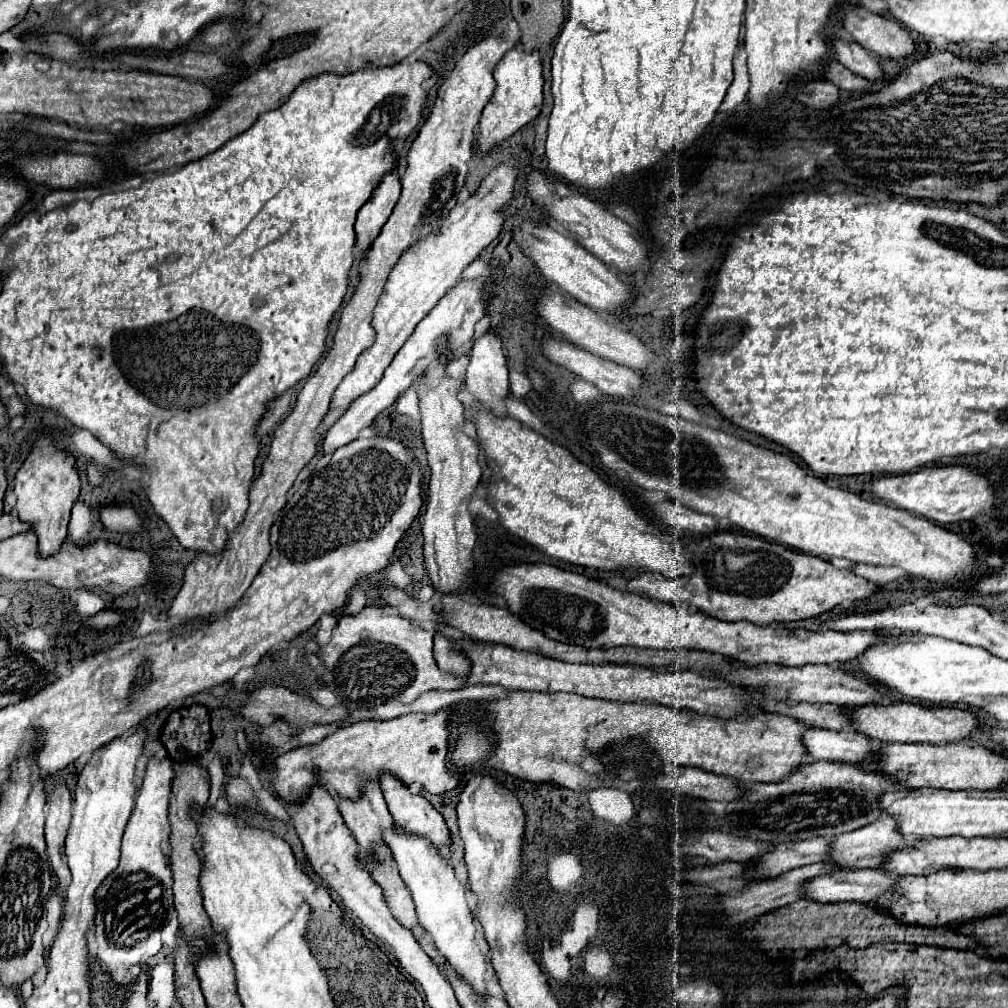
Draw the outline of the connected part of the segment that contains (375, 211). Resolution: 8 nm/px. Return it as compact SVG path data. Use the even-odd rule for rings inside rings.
M386 174L372 198L360 208L354 230L356 230L356 248L364 254L368 246L372 246L374 238L380 234L380 228L392 214L396 202L400 198L400 180L398 174Z

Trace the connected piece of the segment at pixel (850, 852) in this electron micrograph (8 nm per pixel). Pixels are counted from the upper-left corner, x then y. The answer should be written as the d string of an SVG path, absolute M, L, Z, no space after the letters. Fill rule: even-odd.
M882 816L876 822L832 838L834 850L830 858L848 868L878 868L890 858L890 850L906 846L906 840L898 834L898 826L890 816Z

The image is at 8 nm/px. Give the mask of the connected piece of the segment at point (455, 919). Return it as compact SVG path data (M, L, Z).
M400 826L396 832L386 832L386 844L390 846L394 860L400 868L400 878L408 886L412 900L416 904L416 914L420 926L430 932L430 938L438 952L444 956L446 966L450 966L460 980L464 980L478 998L486 996L486 956L476 944L476 926L472 912L466 902L466 886L454 876L452 866L438 850L420 836L406 834Z

